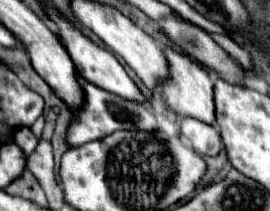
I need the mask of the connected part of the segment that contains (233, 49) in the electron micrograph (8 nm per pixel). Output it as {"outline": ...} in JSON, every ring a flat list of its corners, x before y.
{"outline":[[209,33,207,35,217,41,231,57,236,59,244,69,253,69,253,63,251,61,251,55,244,48,239,47,236,43,233,43,231,39,227,39,227,35,219,35,219,33]]}

